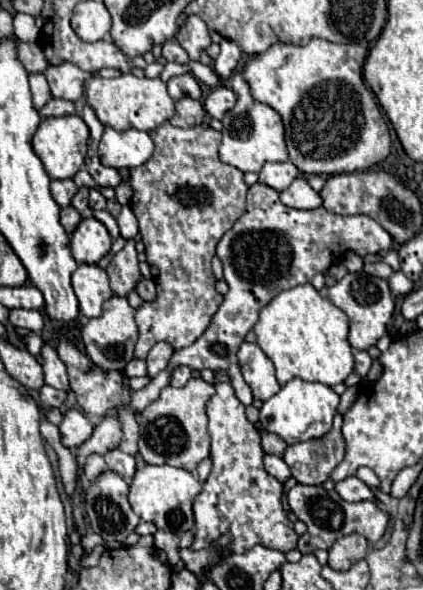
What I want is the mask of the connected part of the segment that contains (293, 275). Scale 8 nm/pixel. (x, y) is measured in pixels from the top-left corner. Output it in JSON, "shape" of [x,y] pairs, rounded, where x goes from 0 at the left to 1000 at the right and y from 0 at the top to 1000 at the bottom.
{"shape":[[[603,310],[584,324],[584,354],[560,371],[560,378],[522,402],[513,415],[513,436],[527,446],[532,476],[541,483],[541,497],[518,517],[513,531],[499,541],[489,561],[437,592],[409,598],[400,622],[376,636],[357,639],[357,646],[310,666],[305,690],[319,700],[333,700],[357,680],[366,680],[385,656],[400,653],[409,625],[442,619],[447,625],[499,625],[499,629],[537,629],[541,649],[556,659],[560,676],[584,690],[598,683],[598,669],[589,653],[574,646],[565,619],[560,619],[560,592],[579,578],[579,568],[598,558],[612,541],[612,527],[664,493],[688,486],[735,480],[740,466],[768,463],[787,446],[806,442],[820,425],[839,425],[863,436],[877,429],[924,422],[924,398],[877,368],[868,364],[830,364],[806,368],[768,358],[764,351],[735,358],[707,358],[674,351],[660,341],[660,327],[622,310]]]}

